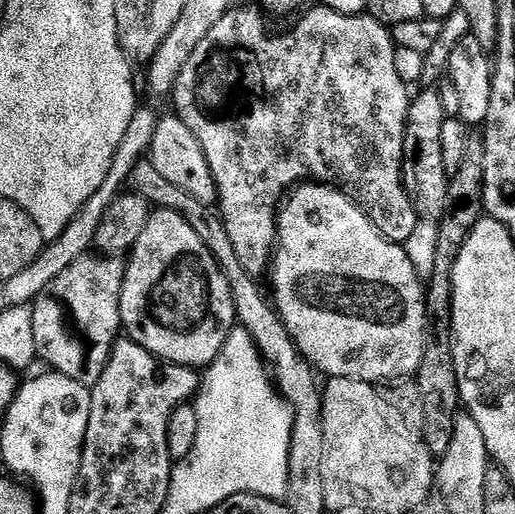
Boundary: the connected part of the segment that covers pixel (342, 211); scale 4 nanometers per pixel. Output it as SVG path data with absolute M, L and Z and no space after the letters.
M304 182L283 201L276 221L276 246L274 261L270 266L271 276L272 288L276 291L275 311L283 320L286 330L292 335L292 341L296 343L300 355L312 365L317 373L325 372L325 377L328 378L354 378L373 386L381 382L395 382L401 378L415 377L418 366L422 362L425 285L415 272L410 258L407 257L404 245L387 240L374 226L374 222L370 222L366 213L349 196L345 196L344 193L326 184Z

